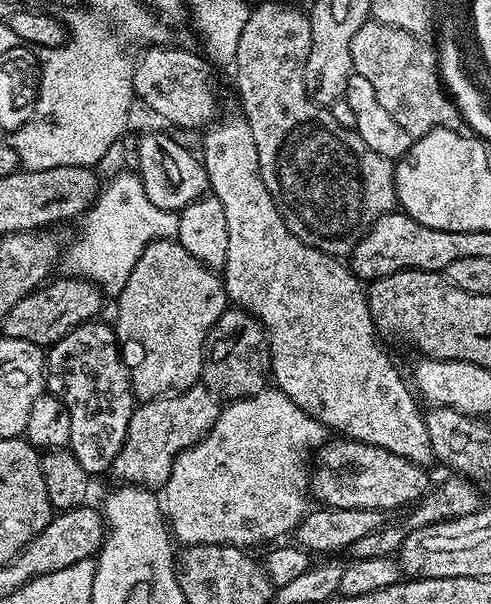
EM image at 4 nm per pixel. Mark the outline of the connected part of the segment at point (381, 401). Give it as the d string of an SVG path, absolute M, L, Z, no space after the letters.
M236 117L215 123L203 132L202 162L211 194L222 201L226 229L230 229L230 250L226 252L226 265L222 269L224 291L237 308L250 312L268 332L275 386L286 393L298 409L314 417L337 436L378 445L390 453L398 453L398 457L406 457L406 461L431 464L434 456L424 415L420 411L421 404L413 388L404 384L391 357L380 348L381 340L368 308L365 284L356 278L351 266L344 264L343 267L337 256L306 245L288 231L282 213L276 208L272 194L260 176L258 148L254 145L254 133L250 133L248 122Z

